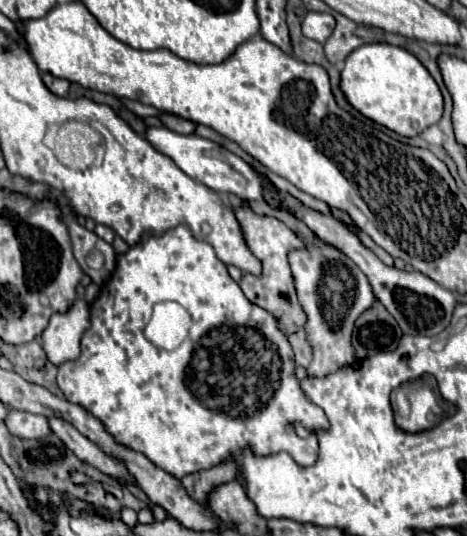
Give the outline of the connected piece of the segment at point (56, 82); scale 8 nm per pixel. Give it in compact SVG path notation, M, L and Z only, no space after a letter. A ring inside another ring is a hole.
M44 73L44 75L42 75L42 81L44 81L44 85L46 85L54 95L58 95L58 97L66 97L66 95L68 95L70 83L68 83L66 79L58 79L58 77L50 75L50 73Z

